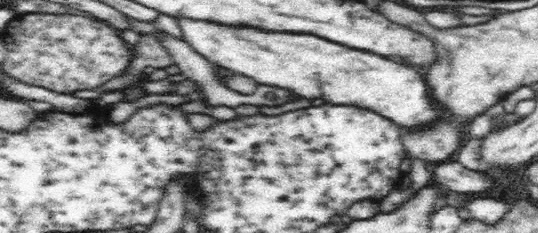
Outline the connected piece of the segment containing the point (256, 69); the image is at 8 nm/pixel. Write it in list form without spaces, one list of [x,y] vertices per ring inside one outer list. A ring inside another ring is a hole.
[[[177,16],[181,40],[194,52],[235,74],[252,78],[258,85],[288,91],[298,100],[317,100],[332,106],[352,106],[373,112],[406,132],[422,133],[446,118],[446,109],[436,102],[426,74],[398,60],[344,46],[314,33],[268,32],[246,24],[224,24]]]

